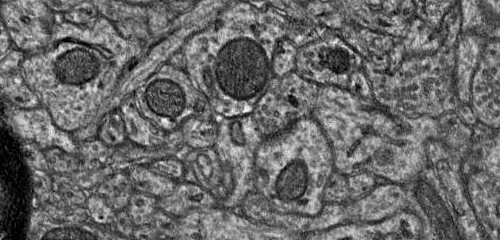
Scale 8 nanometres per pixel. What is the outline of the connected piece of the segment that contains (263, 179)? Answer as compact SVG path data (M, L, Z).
M308 116L295 121L281 133L265 138L258 147L255 153L255 190L280 212L316 216L325 204L323 191L334 171L330 142L320 125L311 116Z

